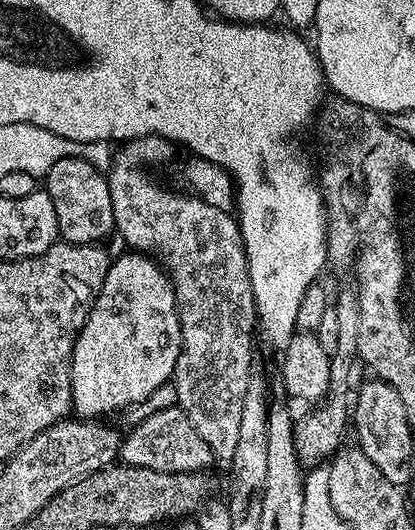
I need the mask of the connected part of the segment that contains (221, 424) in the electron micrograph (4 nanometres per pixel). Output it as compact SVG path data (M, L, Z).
M148 134L142 138L131 138L116 147L115 153L111 158L111 165L107 171L109 187L111 188L113 225L116 233L118 235L121 233L122 240L129 245L126 247L143 254L148 254L150 258L160 263L170 280L173 281L173 291L175 292L175 300L177 301L177 315L179 316L179 324L181 325L181 351L179 352L177 367L173 369L173 377L171 379L171 387L173 386L174 392L177 393L175 402L176 405L181 407L181 411L187 416L187 420L191 420L195 432L199 432L199 436L203 436L203 440L211 448L214 459L221 460L222 458L222 460L228 460L233 457L235 444L239 440L239 419L243 417L243 396L247 396L247 388L249 387L251 377L249 369L253 366L253 334L255 338L257 305L253 299L253 289L251 288L251 280L249 279L241 225L237 222L236 217L230 211L211 208L211 204L207 204L192 193L184 192L185 194L176 194L173 190L164 190L159 183L152 182L149 179L149 174L145 171L145 166L157 166L160 162L167 161L172 156L173 150L175 150L174 143L170 142L168 138L161 138L158 134Z

